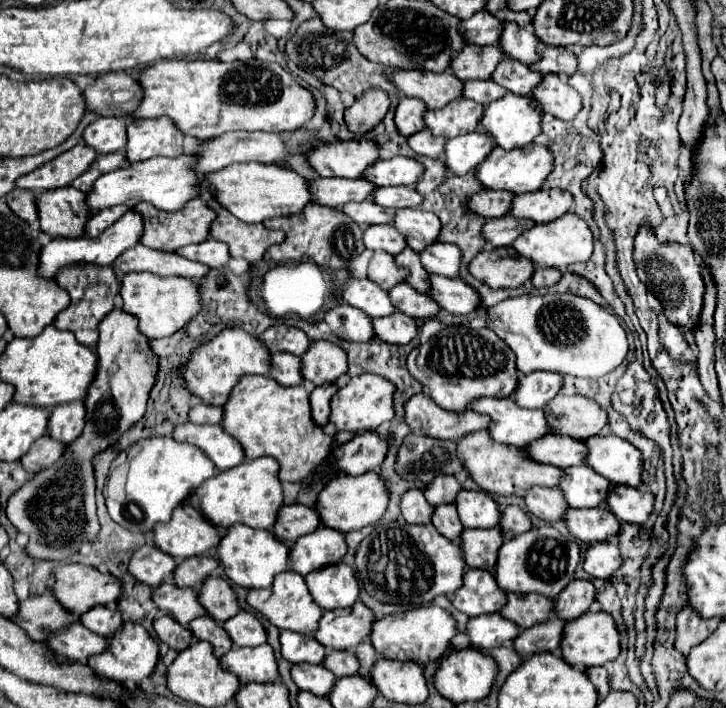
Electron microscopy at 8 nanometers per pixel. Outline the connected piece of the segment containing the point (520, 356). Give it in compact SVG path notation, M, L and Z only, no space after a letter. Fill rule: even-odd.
M572 293L520 295L488 307L486 325L516 353L520 373L554 371L574 377L602 377L616 369L626 353L628 341L620 321L602 305Z

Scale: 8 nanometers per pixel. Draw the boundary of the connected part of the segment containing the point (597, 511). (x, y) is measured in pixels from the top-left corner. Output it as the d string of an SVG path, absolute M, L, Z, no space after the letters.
M606 507L566 509L564 523L572 537L588 545L616 535L616 529L620 527L620 521Z

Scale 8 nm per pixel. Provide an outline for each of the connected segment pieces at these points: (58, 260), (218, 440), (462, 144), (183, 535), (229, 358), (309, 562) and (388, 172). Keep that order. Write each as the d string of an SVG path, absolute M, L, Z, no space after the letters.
M128 209L126 215L122 215L122 219L118 219L112 227L108 227L108 231L104 231L104 235L98 237L56 237L52 239L46 247L42 247L40 251L40 267L38 273L40 277L52 281L60 269L68 267L68 265L76 265L76 263L86 263L86 265L112 265L112 261L124 253L126 249L134 247L142 235L142 215L138 215L136 211Z
M184 423L176 427L174 439L180 443L196 445L214 463L218 471L226 471L244 461L240 443L230 437L220 425L192 425Z
M474 131L460 135L456 139L448 139L444 145L444 165L454 175L466 175L476 165L484 161L488 151L492 149L492 139L484 135L484 131Z
M186 503L176 507L168 523L156 523L152 533L152 545L174 559L210 553L220 541L220 531Z
M234 327L220 331L212 341L196 347L190 353L190 361L180 369L180 375L184 377L184 385L192 395L200 397L208 405L224 405L224 401L228 401L232 385L236 385L242 375L268 375L268 367L270 351L246 331Z
M318 527L316 531L302 535L290 547L292 571L308 575L328 563L338 563L346 553L344 535L338 531L328 531L328 527Z
M408 157L378 159L372 167L366 167L362 179L374 183L376 187L416 185L416 179L420 179L420 163Z

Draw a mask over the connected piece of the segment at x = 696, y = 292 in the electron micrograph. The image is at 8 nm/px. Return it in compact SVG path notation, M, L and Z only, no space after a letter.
M642 223L634 239L634 263L640 281L664 305L664 315L670 319L670 323L686 325L690 329L696 327L696 315L700 315L702 297L704 297L704 283L692 247L670 241L658 243L652 227L648 223Z

